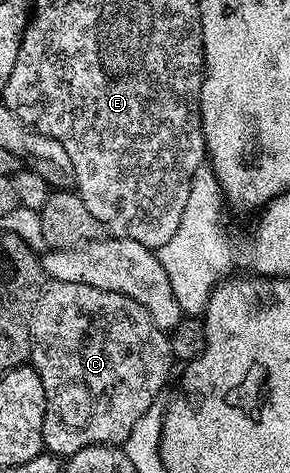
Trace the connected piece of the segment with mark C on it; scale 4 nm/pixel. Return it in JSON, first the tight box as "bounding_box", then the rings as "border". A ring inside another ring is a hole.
{"bounding_box":[30,281,174,456],"border":[[[49,281],[32,314],[32,356],[30,364],[42,376],[46,392],[46,416],[42,424],[44,450],[67,456],[87,446],[120,446],[134,424],[161,397],[168,373],[174,367],[169,335],[160,330],[150,312],[116,291],[103,291],[89,284]]]}

